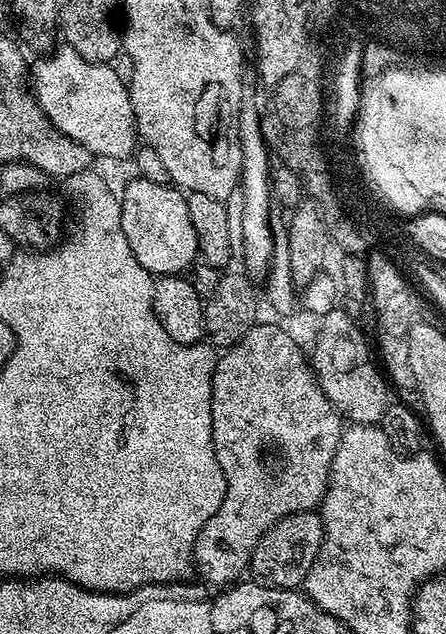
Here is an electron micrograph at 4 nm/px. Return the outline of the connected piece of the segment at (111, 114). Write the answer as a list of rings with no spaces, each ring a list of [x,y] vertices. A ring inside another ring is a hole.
[[[66,44],[38,61],[33,66],[33,93],[56,128],[77,144],[85,144],[92,156],[123,158],[136,149],[135,109],[129,86],[114,65],[85,60]]]

